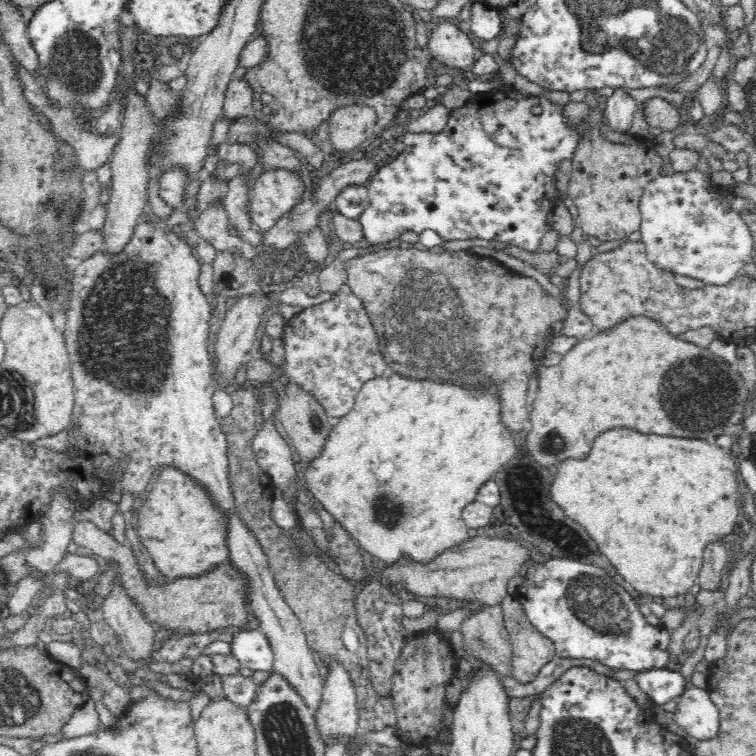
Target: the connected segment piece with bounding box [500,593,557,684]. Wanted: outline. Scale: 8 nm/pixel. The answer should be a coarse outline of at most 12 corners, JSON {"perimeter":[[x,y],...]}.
{"perimeter":[[508,593],[500,605],[514,646],[512,676],[532,682],[555,644]]}

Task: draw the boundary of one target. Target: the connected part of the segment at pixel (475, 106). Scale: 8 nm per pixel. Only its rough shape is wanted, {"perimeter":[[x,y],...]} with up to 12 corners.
{"perimeter":[[472,94],[366,184],[369,244],[538,251],[589,130]]}

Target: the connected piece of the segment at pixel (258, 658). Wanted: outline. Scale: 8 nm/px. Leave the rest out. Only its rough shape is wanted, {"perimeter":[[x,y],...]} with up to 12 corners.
{"perimeter":[[256,625],[234,631],[232,656],[252,671],[273,668],[273,650]]}

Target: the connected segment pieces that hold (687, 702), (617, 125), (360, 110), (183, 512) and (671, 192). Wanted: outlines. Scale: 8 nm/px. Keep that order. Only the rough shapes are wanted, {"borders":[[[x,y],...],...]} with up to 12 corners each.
{"borders":[[[684,690],[675,722],[693,740],[714,738],[718,710],[707,691]],[[616,88],[603,100],[617,134],[632,128],[639,101]],[[360,104],[328,115],[328,142],[338,152],[374,137],[377,114]],[[166,465],[135,507],[162,576],[226,560],[228,515]],[[702,169],[639,196],[648,259],[722,286],[753,260],[728,187]]]}

